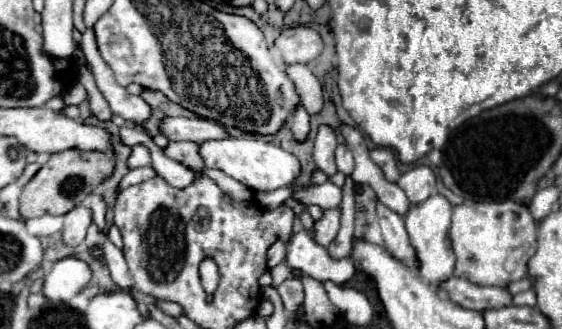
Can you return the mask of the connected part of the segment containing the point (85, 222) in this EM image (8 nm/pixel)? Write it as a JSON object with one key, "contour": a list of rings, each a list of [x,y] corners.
{"contour":[[[76,205],[72,211],[64,215],[64,243],[76,247],[86,237],[86,229],[92,223],[92,211],[86,205]]]}

